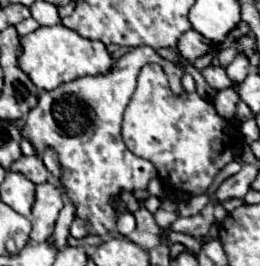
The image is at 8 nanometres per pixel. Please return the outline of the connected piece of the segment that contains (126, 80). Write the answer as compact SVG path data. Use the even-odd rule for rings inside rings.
M135 48L121 56L105 76L83 76L61 84L51 92L43 92L39 96L39 104L29 112L21 128L23 138L33 144L37 156L43 156L47 148L57 154L65 196L75 206L75 216L85 220L89 236L105 236L115 228L119 218L117 210L111 206L115 196L121 192L147 188L149 180L157 178L157 168L149 160L129 152L121 140L123 110L135 90L139 70L149 62L163 68L174 95L182 93L183 70L161 58L153 48Z

